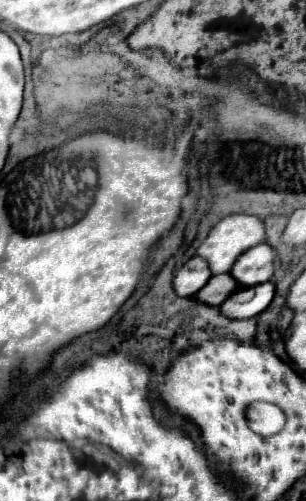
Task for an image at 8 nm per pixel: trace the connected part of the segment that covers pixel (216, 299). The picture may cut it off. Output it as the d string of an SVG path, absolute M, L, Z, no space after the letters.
M226 273L226 275L214 275L208 279L208 283L194 295L200 303L220 307L234 291L238 289L238 283Z

